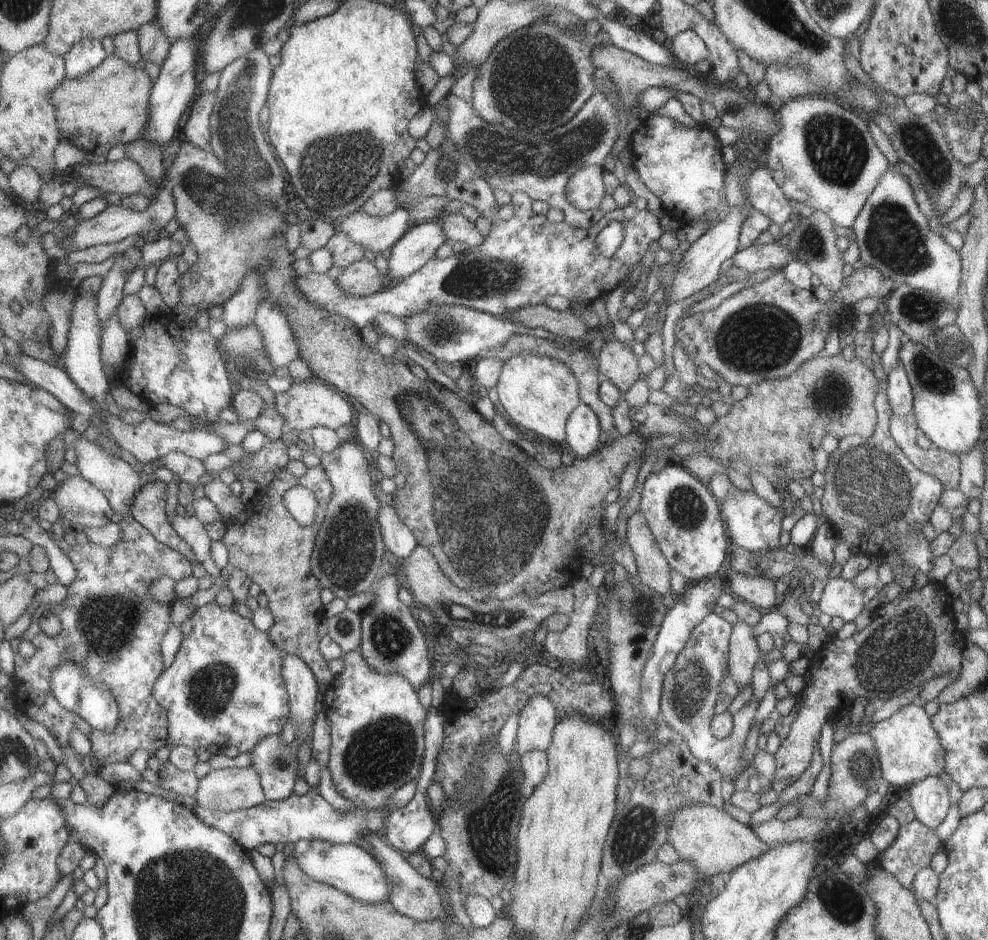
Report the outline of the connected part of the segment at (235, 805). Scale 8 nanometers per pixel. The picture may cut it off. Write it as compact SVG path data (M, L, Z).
M251 766L246 768L210 769L198 780L193 794L198 806L212 812L246 810L262 804L259 772Z

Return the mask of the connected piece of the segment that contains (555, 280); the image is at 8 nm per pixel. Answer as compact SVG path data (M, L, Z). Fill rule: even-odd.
M515 191L510 194L511 206L513 207L513 216L502 221L500 218L493 222L487 236L483 242L477 246L467 248L462 253L453 253L446 259L428 260L419 270L406 276L397 284L386 285L377 293L366 297L356 297L349 295L334 284L334 280L326 276L325 273L310 272L305 276L295 278L295 288L301 290L303 296L311 304L315 304L319 309L324 310L330 315L339 315L348 318L358 329L367 323L371 323L373 317L380 312L390 314L392 317L409 316L410 314L422 311L427 307L436 307L439 305L459 305L486 313L491 313L499 317L506 313L512 313L521 307L535 306L544 304L548 296L559 295L570 300L587 299L588 301L597 300L611 292L622 282L621 278L627 274L627 270L635 266L641 260L641 257L651 247L649 244L661 236L662 231L659 227L658 218L645 209L637 211L631 219L623 217L622 210L616 208L612 212L605 213L601 220L598 220L588 229L578 229L567 224L564 220L556 223L549 222L545 215L538 215L533 212L532 200L527 194L521 191ZM611 220L617 220L623 226L623 236L614 254L610 258L605 258L595 245L595 236Z

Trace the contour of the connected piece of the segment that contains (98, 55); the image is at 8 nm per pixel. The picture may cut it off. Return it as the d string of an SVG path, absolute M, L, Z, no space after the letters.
M83 39L73 43L65 54L62 54L64 69L68 79L84 75L95 68L108 54L101 47L101 41Z

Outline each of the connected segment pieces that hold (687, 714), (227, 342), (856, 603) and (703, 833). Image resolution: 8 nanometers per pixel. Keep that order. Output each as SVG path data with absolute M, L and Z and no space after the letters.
M718 612L708 614L691 629L683 650L679 651L673 666L663 677L659 708L661 720L685 739L691 754L697 760L715 767L722 780L730 780L733 783L746 768L745 754L742 759L738 754L752 726L758 702L752 694L749 701L732 714L732 731L723 740L713 736L710 727L710 720L714 715L712 708L720 692L721 672L728 671L726 654L731 631L732 626L727 623L725 617L719 617Z
M254 323L240 330L227 328L216 341L223 348L221 359L232 381L243 374L254 382L263 383L268 375L273 375L274 368L263 350L261 336Z
M835 573L823 582L823 589L817 602L820 612L827 616L839 616L844 622L852 621L862 610L865 598L851 582Z
M687 805L672 814L667 831L668 843L682 861L687 861L703 878L723 872L731 874L739 865L763 854L769 847L755 836L748 825L730 817L725 810L709 805Z

